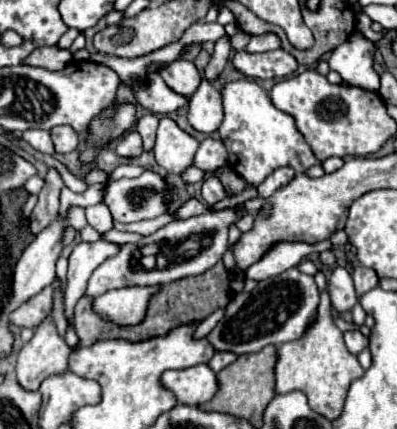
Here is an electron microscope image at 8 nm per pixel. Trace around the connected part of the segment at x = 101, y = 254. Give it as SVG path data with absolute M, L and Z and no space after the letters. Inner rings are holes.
M96 241L96 243L80 243L74 247L74 251L68 257L68 275L66 275L66 317L74 317L74 305L84 295L86 283L92 275L92 271L106 261L112 253L116 253L118 245L112 245L108 241Z

